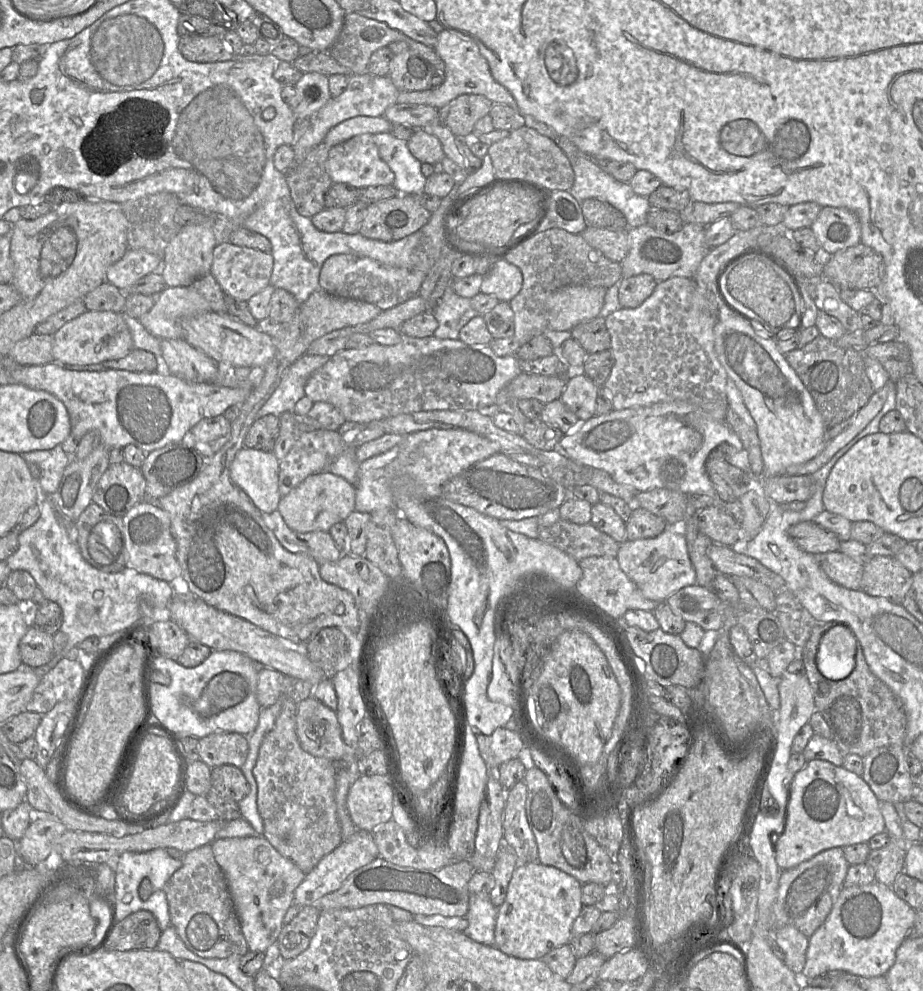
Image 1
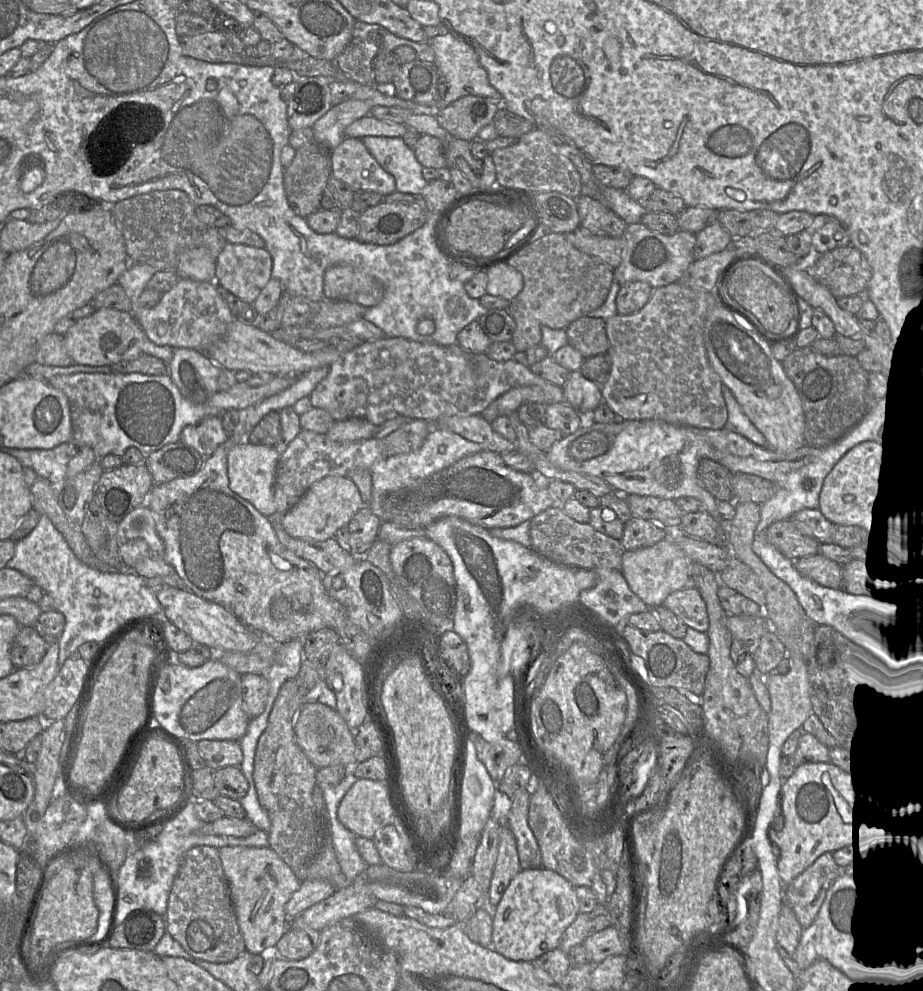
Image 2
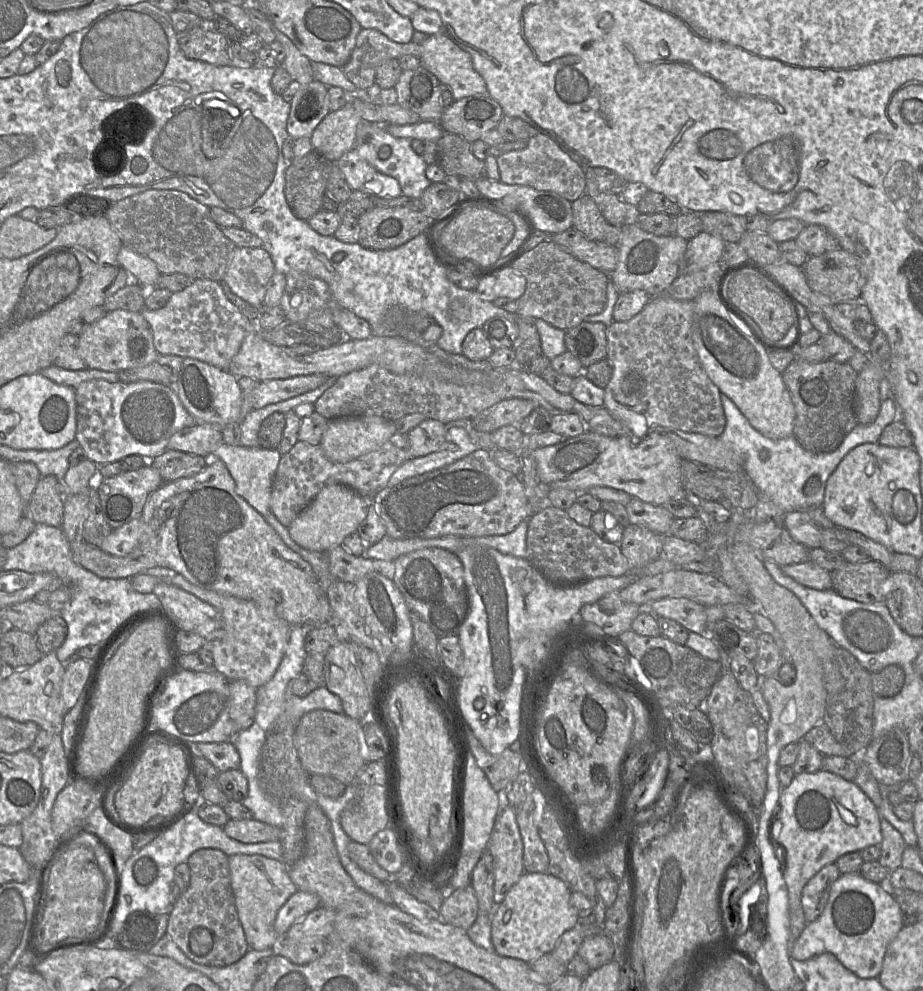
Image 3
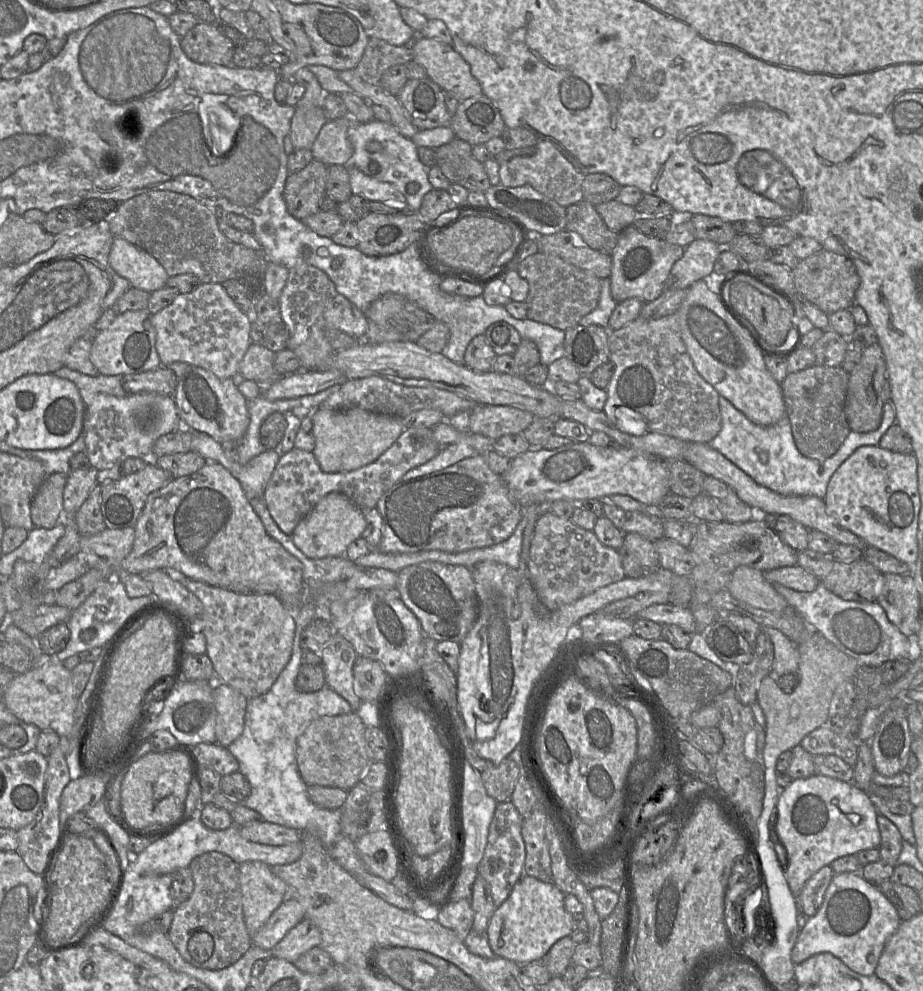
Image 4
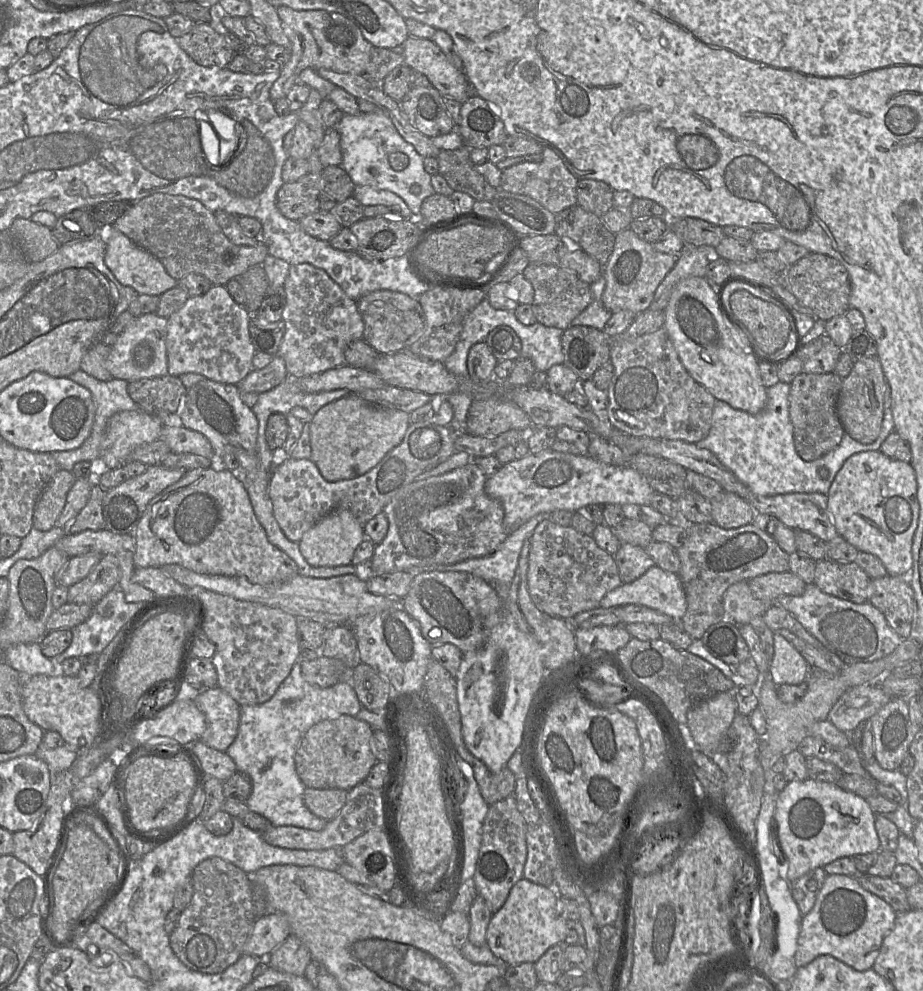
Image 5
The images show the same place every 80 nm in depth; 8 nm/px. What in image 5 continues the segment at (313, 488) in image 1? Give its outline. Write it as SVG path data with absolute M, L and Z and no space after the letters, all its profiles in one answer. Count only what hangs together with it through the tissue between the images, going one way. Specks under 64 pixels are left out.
M337 509L309 529L298 542L305 560L315 567L336 567L348 565L356 548L364 540L365 533L353 514L347 509Z

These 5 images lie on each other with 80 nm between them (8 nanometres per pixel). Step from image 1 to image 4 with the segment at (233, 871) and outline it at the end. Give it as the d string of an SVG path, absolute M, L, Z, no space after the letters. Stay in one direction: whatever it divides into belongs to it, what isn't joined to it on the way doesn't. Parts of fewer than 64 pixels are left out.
M260 861L239 864L244 922L252 937L285 900L286 884Z

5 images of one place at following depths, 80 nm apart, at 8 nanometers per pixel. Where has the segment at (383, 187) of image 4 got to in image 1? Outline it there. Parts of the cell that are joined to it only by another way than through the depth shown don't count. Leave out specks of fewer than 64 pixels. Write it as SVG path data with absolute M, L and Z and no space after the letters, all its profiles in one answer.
M369 133L359 134L330 147L327 170L333 183L346 183L358 189L393 185L394 173L381 159L372 136Z

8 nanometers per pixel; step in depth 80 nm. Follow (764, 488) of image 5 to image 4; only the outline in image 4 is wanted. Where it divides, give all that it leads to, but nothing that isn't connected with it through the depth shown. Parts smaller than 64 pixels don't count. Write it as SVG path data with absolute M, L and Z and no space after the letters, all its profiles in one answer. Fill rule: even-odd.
M719 397L721 429L708 443L724 457L751 477L755 483L781 495L811 495L824 499L830 478L838 467L859 447L877 446L885 432L895 423L894 404L885 401L883 416L877 430L868 433L851 431L838 451L823 462L803 456L797 449L792 435L792 427L787 414L769 426L757 425L736 409L726 398ZM766 451L766 467L759 459L759 453Z

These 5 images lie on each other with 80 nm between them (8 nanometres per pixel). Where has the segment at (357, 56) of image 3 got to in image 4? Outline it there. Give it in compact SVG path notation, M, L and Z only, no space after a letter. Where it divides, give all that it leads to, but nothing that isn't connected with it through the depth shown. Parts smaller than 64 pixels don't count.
M369 38L363 56L354 71L365 82L380 83L381 76L391 66L413 60L410 45L394 46L385 40Z

